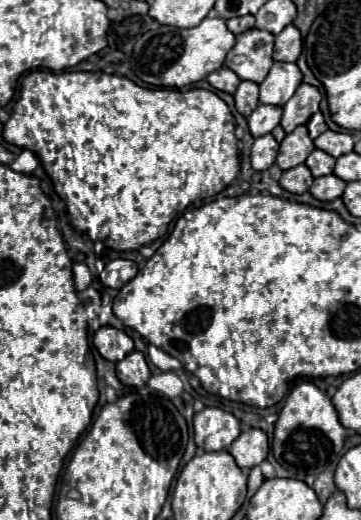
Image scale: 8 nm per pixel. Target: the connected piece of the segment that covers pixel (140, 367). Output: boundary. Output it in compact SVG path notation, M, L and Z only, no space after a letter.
M133 350L127 354L121 362L117 362L117 378L121 380L123 386L133 386L133 388L143 388L149 380L151 372L147 366L147 360L141 352Z

